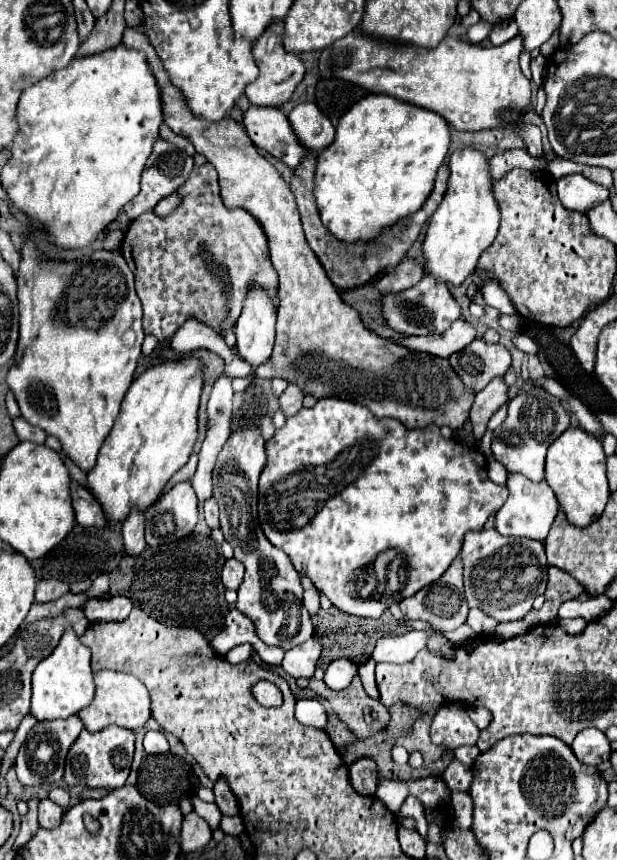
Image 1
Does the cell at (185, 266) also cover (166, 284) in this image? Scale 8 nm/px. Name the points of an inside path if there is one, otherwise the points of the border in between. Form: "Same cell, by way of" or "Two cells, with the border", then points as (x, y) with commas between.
Same cell, by way of (176, 275)

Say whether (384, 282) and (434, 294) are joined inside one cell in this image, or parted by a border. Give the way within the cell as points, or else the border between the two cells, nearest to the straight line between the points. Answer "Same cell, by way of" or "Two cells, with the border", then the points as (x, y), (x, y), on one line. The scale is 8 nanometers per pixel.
Two cells, with the border (383, 296), (398, 294), (411, 289), (414, 285), (420, 283), (425, 274)

